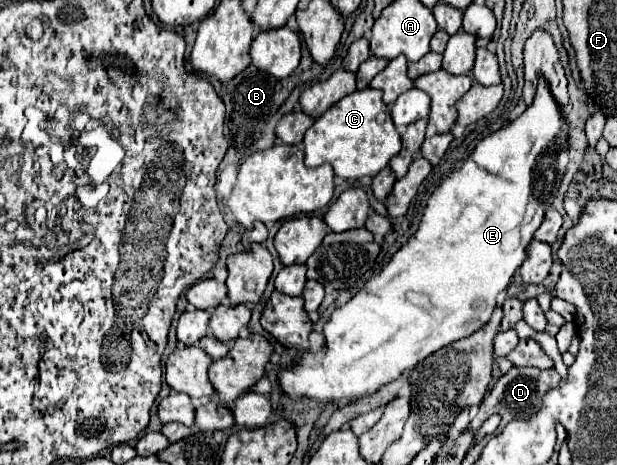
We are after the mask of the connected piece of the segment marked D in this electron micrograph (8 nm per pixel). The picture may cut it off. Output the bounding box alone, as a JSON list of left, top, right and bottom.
[480,367,560,425]

